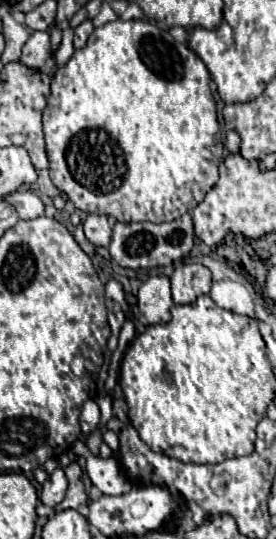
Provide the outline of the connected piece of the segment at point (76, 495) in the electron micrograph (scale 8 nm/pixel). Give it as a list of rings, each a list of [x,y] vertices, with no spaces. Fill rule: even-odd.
[[[72,463],[66,467],[66,477],[68,477],[68,491],[66,491],[66,499],[56,507],[60,509],[80,509],[84,505],[90,503],[90,497],[86,493],[84,481],[82,481],[82,469],[78,463]]]

